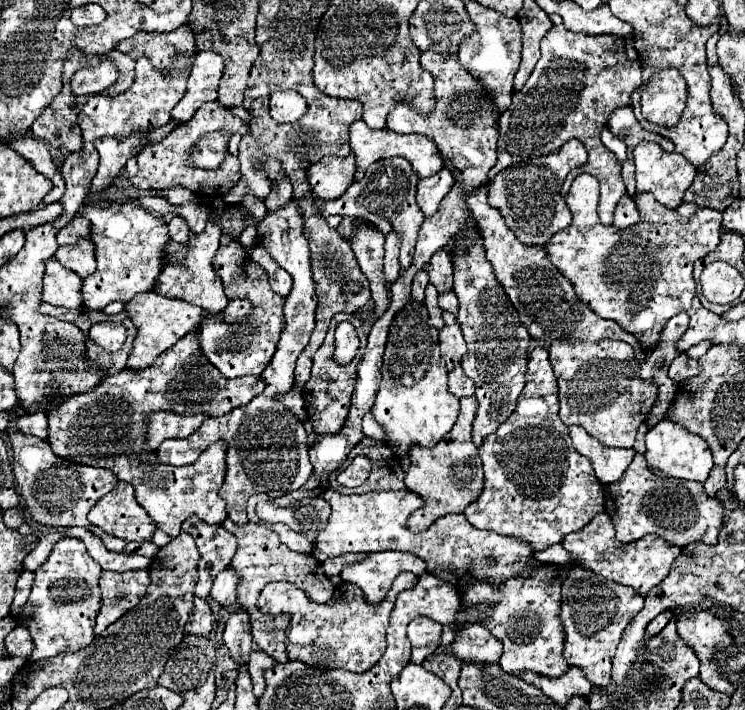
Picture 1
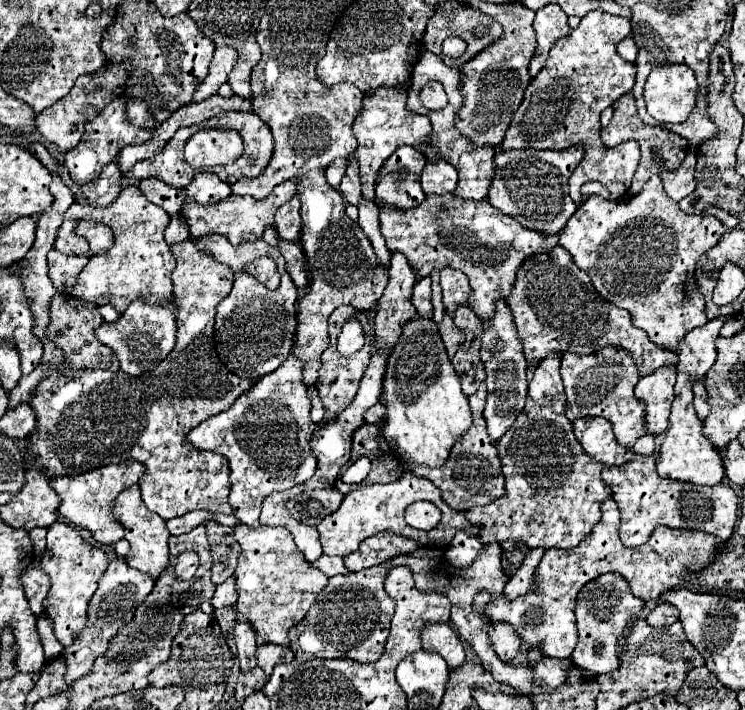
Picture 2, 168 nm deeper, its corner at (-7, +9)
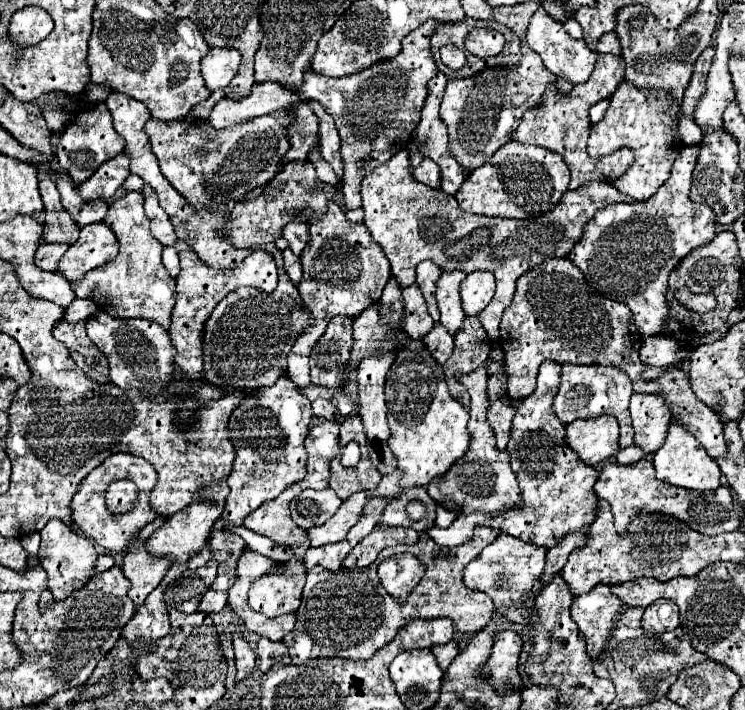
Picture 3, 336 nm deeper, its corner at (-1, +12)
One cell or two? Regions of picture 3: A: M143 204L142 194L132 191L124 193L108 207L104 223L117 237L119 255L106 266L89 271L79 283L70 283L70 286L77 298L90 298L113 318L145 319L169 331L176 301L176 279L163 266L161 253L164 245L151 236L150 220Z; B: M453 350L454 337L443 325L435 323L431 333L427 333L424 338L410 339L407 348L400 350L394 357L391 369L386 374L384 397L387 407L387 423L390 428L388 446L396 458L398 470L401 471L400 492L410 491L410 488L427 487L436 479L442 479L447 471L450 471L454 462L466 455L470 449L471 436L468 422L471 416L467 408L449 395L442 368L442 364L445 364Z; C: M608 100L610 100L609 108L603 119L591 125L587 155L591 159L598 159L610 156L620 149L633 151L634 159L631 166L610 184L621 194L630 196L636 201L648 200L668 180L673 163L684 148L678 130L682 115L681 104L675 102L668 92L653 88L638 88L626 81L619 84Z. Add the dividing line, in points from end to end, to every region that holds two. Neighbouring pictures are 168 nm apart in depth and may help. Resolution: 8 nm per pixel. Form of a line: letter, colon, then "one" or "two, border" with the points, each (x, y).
A: one
B: two, border (422, 339), (421, 342), (425, 349), (441, 364)
C: one

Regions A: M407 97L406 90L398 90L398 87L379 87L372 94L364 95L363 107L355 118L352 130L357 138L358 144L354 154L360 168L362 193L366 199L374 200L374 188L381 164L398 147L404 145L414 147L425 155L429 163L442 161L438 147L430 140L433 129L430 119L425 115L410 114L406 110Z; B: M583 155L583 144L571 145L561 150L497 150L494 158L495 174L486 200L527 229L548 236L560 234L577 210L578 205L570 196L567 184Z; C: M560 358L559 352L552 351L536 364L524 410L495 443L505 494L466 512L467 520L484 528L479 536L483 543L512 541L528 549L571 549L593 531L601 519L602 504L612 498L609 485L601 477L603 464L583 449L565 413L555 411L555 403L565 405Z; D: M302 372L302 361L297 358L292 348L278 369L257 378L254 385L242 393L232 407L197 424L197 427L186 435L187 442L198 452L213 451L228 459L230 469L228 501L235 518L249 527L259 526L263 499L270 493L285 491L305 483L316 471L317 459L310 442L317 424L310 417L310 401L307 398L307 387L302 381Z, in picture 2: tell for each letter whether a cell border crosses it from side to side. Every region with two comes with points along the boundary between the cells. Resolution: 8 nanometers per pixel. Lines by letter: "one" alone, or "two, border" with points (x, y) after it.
A: one
B: one
C: one
D: one

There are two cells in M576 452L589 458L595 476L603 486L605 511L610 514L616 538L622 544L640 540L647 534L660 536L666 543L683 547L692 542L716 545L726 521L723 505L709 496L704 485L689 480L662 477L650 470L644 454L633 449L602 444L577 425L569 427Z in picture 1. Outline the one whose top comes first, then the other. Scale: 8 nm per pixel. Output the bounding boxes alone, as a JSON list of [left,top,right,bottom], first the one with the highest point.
[[569,425,637,486],[603,453,726,547]]

